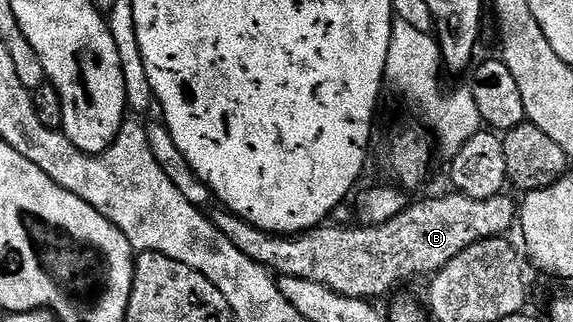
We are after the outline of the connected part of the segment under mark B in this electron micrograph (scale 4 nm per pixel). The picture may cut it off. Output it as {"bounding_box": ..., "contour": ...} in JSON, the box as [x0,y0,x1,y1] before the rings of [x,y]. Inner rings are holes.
{"bounding_box":[212,194,520,301],"contour":[[[453,194],[454,196],[438,196],[435,200],[422,200],[419,204],[411,203],[405,210],[396,218],[392,218],[388,222],[383,224],[371,224],[369,226],[353,226],[354,228],[346,228],[350,226],[336,226],[340,228],[330,228],[331,226],[319,226],[312,228],[308,232],[299,232],[297,234],[271,234],[260,230],[256,226],[252,226],[248,221],[241,220],[238,216],[235,216],[232,212],[225,210],[218,210],[218,213],[213,213],[212,219],[216,230],[220,230],[220,234],[224,234],[224,238],[228,238],[228,242],[232,242],[232,246],[236,246],[236,250],[240,250],[240,254],[248,254],[248,258],[252,258],[256,263],[265,266],[267,269],[273,270],[281,277],[291,276],[292,278],[304,278],[308,282],[320,282],[320,286],[328,286],[332,290],[336,290],[340,294],[345,296],[351,296],[357,300],[369,300],[373,301],[374,296],[386,296],[393,290],[397,284],[402,284],[405,280],[410,280],[413,276],[426,276],[429,277],[435,272],[439,272],[445,264],[452,262],[452,258],[456,258],[456,254],[460,254],[464,250],[468,250],[468,246],[472,246],[476,242],[481,240],[493,240],[495,238],[502,238],[507,235],[506,231],[510,227],[515,227],[516,221],[520,216],[520,208],[510,197],[510,194],[503,194],[501,196],[493,196],[492,198],[484,198],[483,200],[477,200],[476,198],[468,198],[461,194]]]}

